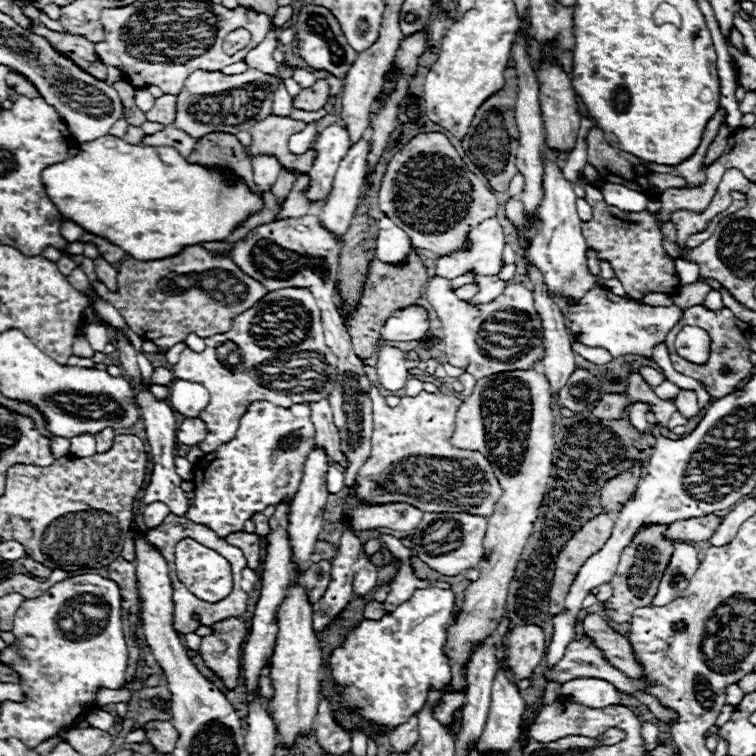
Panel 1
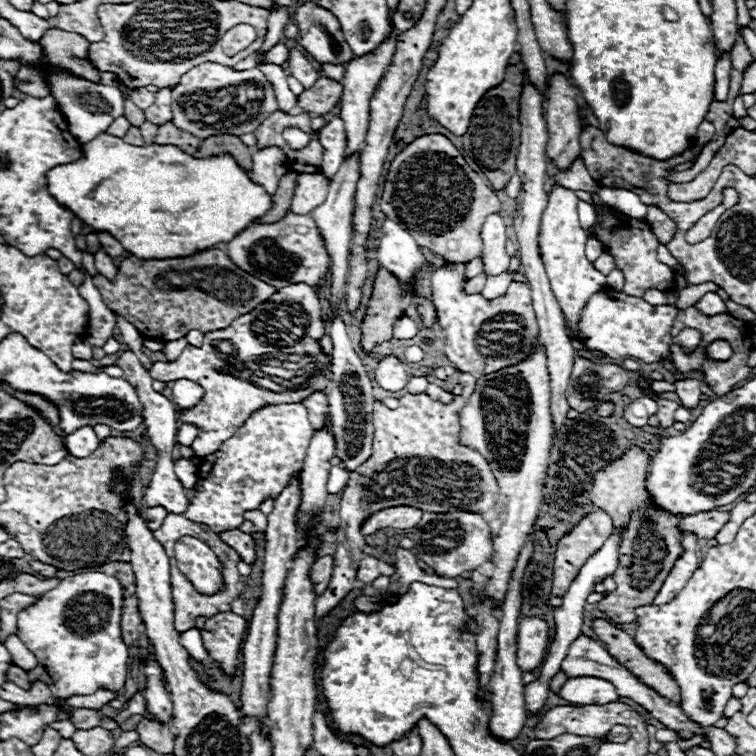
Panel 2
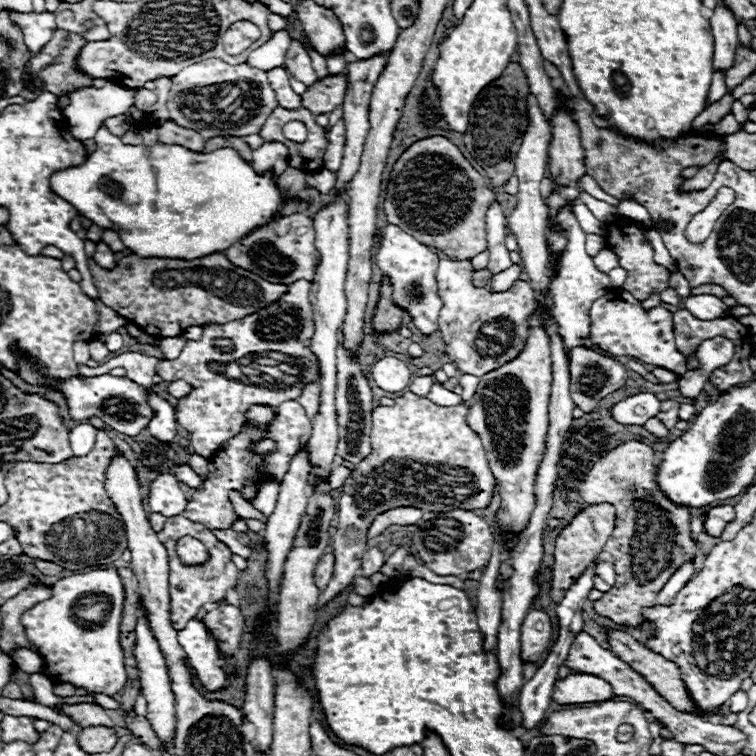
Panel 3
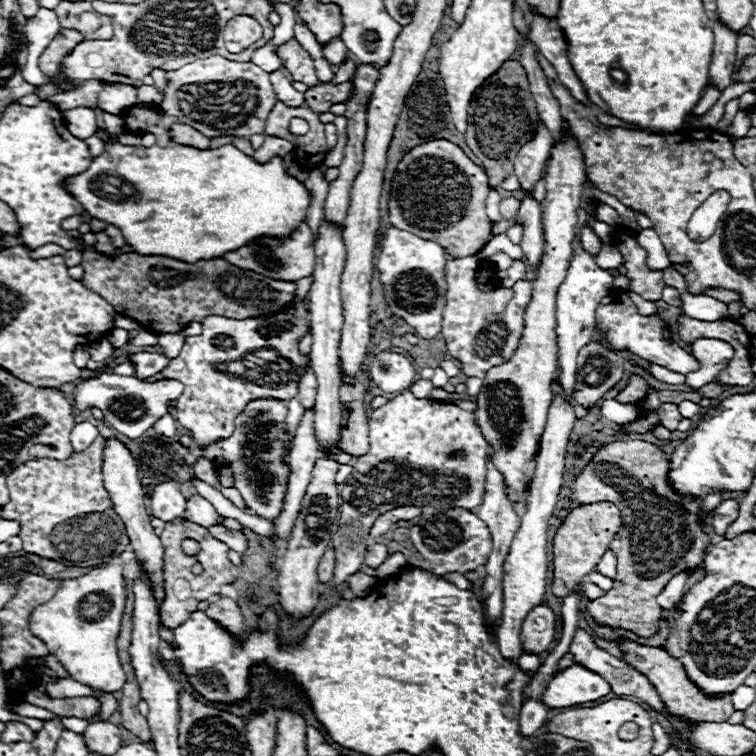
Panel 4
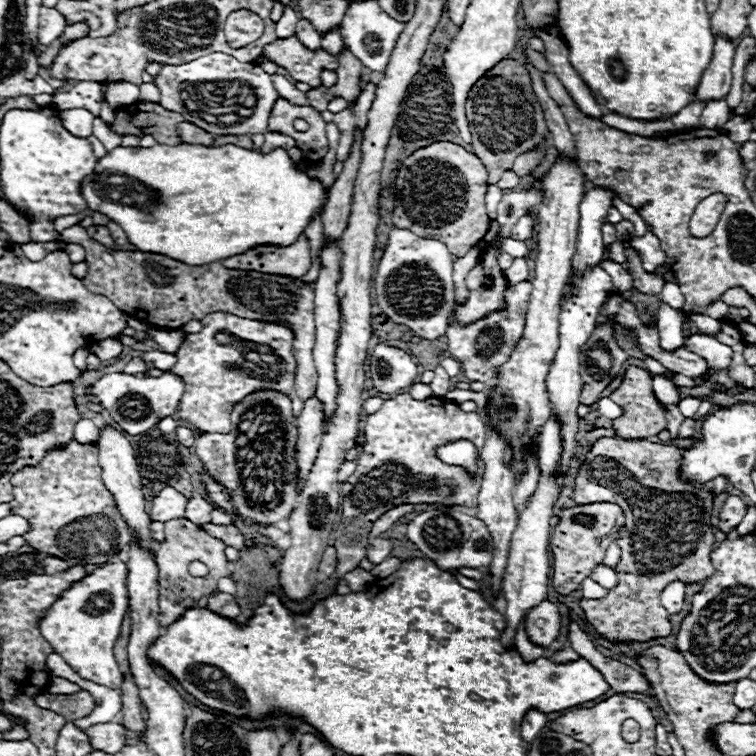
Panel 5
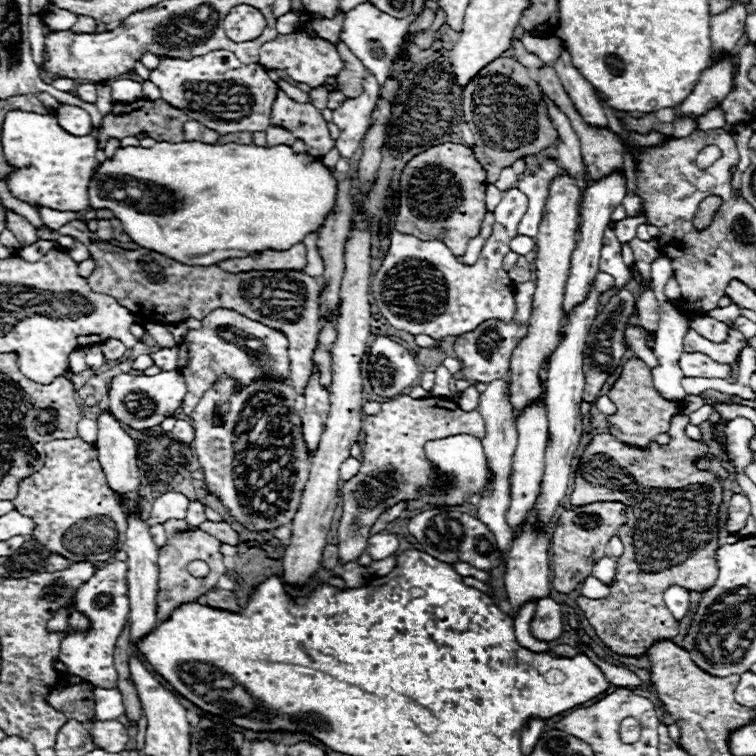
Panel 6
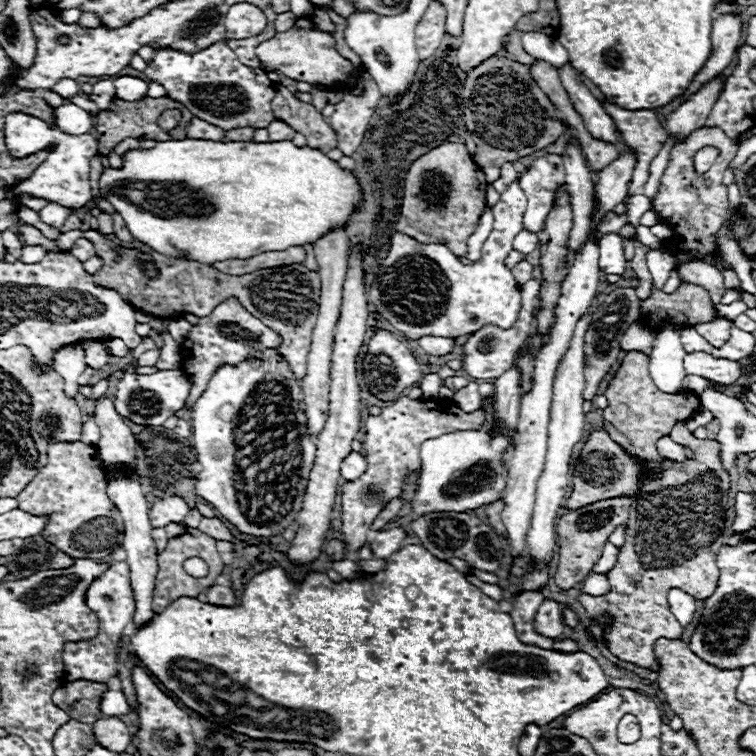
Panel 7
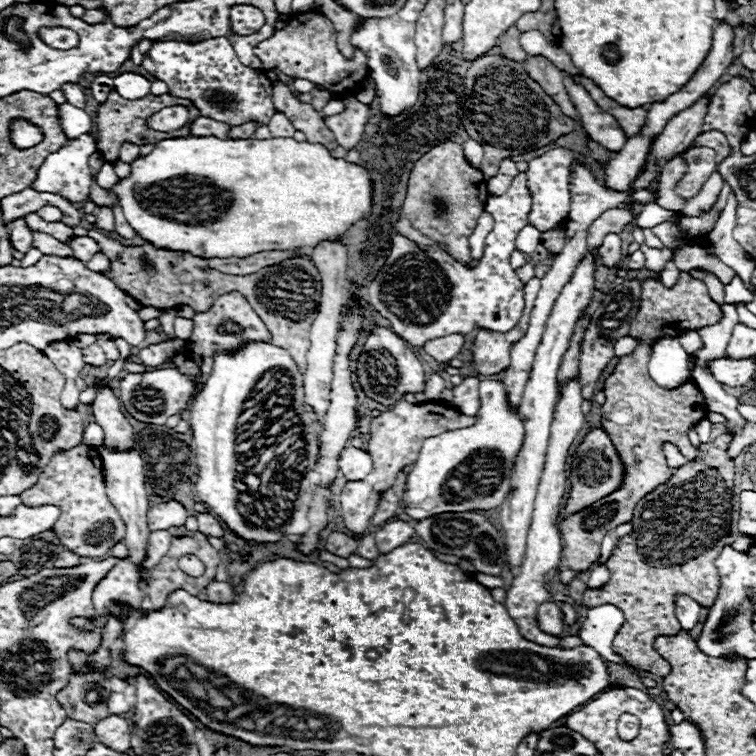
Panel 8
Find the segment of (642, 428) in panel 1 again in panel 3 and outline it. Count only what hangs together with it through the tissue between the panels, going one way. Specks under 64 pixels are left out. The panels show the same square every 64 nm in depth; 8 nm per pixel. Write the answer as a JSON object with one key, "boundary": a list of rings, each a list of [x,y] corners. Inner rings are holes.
{"boundary":[[[638,394],[610,408],[610,412],[618,422],[634,426],[644,426],[644,422],[656,416],[658,410],[660,410],[660,400],[654,394]]]}

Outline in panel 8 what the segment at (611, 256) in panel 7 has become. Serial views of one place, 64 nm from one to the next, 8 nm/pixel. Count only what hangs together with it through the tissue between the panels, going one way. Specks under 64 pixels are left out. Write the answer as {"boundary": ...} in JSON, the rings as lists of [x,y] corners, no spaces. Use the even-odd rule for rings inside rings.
{"boundary":[[[608,234],[608,236],[606,236],[606,256],[600,256],[600,260],[602,260],[602,266],[620,270],[622,240],[620,240],[618,234]]]}

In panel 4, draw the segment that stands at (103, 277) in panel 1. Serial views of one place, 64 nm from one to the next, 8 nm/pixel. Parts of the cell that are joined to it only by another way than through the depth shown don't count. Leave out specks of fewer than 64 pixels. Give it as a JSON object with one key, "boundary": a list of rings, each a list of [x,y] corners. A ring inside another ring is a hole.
{"boundary":[[[100,232],[100,234],[96,234],[96,250],[100,252],[100,254],[104,254],[104,256],[114,256],[114,252],[116,252],[116,248],[112,246],[112,242],[110,242],[110,238],[104,234],[104,232]]]}

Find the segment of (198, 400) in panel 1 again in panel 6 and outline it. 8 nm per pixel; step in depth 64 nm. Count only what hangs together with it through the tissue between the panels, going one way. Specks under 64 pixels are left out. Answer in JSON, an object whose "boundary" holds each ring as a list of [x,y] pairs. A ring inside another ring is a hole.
{"boundary":[[[176,370],[160,372],[156,376],[132,376],[132,374],[118,374],[108,384],[108,398],[112,402],[112,414],[126,426],[134,430],[146,430],[158,426],[164,418],[172,416],[186,396],[186,384],[182,374]]]}

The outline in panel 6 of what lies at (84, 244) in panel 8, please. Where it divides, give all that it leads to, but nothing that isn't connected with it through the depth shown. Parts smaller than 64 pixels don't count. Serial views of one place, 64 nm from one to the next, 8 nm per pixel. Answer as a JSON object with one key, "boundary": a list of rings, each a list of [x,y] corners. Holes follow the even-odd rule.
{"boundary":[[[74,242],[70,248],[68,248],[68,254],[76,260],[76,262],[82,262],[86,260],[90,254],[88,254],[88,248],[82,244],[82,242]]]}

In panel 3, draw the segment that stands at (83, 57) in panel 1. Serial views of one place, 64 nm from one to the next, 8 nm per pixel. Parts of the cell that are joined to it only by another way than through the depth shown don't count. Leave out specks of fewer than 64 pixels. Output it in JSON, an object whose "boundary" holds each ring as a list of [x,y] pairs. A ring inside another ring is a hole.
{"boundary":[[[56,30],[50,42],[46,42],[46,46],[32,56],[26,66],[32,68],[32,72],[44,82],[44,88],[56,96],[72,88],[90,86],[92,78],[78,72],[74,62],[84,44],[86,40],[80,34]]]}

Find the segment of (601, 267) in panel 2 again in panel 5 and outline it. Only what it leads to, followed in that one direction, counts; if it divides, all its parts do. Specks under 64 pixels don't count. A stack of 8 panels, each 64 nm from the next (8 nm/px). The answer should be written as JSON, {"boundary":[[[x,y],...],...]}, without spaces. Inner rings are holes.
{"boundary":[[[616,241],[613,244],[606,246],[602,261],[612,260],[617,263],[623,263],[626,261],[624,255],[624,244],[621,241]]]}

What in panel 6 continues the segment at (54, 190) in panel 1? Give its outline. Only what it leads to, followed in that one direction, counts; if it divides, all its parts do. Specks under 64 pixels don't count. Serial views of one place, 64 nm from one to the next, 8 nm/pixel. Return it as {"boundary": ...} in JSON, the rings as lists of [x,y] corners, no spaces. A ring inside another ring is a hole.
{"boundary":[[[156,142],[152,148],[118,148],[112,158],[106,158],[96,174],[90,178],[88,184],[88,196],[90,196],[90,208],[108,208],[114,212],[114,218],[122,222],[124,232],[132,238],[142,248],[162,252],[164,256],[170,256],[174,260],[182,260],[182,264],[218,264],[228,258],[238,258],[238,256],[248,256],[250,252],[260,252],[262,248],[290,248],[298,242],[304,240],[308,232],[314,232],[322,226],[326,214],[334,208],[336,202],[336,178],[322,166],[320,158],[312,158],[310,154],[294,154],[290,146],[280,144],[274,148],[260,148],[260,146],[246,146],[246,144],[204,144],[204,142]]]}

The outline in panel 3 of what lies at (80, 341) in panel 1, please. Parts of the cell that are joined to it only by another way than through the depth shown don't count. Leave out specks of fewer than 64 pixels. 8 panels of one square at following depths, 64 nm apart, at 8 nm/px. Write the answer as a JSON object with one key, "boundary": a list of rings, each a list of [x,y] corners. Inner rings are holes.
{"boundary":[[[76,342],[74,344],[74,360],[76,360],[76,364],[86,364],[90,360],[90,352],[88,352],[86,342]]]}

